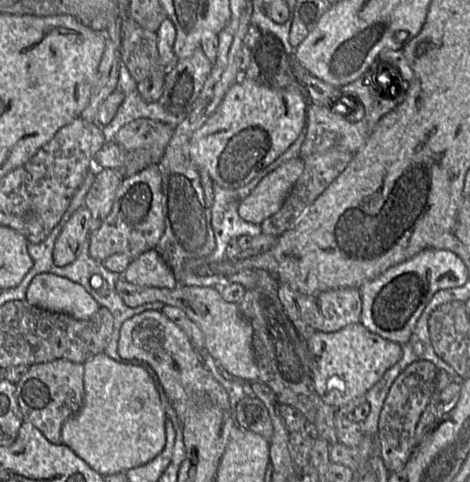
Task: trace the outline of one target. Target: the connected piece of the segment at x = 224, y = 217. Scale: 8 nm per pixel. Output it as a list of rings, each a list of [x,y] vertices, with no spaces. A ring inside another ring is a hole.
[[[304,128],[304,131],[300,133],[298,138],[295,140],[292,146],[285,153],[283,153],[280,157],[278,157],[278,159],[272,162],[265,169],[260,171],[246,185],[239,188],[235,188],[235,189],[229,189],[229,188],[224,188],[220,186],[219,184],[213,182],[214,201],[211,207],[211,224],[212,224],[212,229],[214,232],[216,246],[212,254],[209,255],[207,258],[209,262],[220,262],[223,260],[223,258],[226,258],[225,250],[229,241],[232,238],[234,237],[238,238],[242,235],[249,235],[253,238],[259,235],[260,233],[262,233],[260,224],[247,222],[240,217],[238,212],[239,206],[241,202],[243,201],[243,199],[250,194],[250,192],[257,186],[257,184],[260,182],[262,178],[264,178],[267,174],[271,173],[280,165],[287,162],[288,160],[299,157],[301,146],[305,140],[305,133],[306,132]]]

